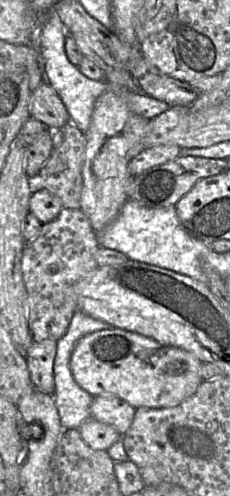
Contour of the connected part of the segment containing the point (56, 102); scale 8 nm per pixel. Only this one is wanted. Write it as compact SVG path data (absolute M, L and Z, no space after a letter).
M42 83L33 93L30 117L42 122L51 130L62 129L70 121L68 110L56 90L48 83Z

